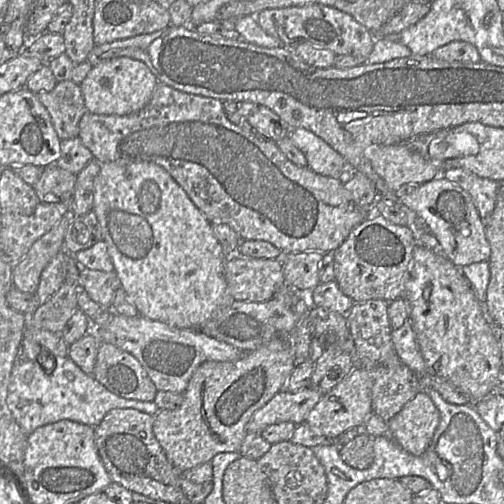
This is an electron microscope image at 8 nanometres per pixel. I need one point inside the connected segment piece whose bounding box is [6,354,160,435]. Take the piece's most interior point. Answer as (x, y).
(36, 397)

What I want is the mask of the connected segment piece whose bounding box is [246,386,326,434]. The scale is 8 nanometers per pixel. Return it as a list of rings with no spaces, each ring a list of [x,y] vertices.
[[[310,386],[295,392],[290,392],[285,388],[279,391],[271,400],[252,415],[250,421],[246,425],[246,433],[261,434],[266,427],[280,422],[289,421],[296,425],[305,423],[309,412],[324,394],[326,393],[321,393]]]

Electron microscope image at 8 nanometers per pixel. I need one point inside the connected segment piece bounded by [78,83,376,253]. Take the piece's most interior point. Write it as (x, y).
(235, 177)

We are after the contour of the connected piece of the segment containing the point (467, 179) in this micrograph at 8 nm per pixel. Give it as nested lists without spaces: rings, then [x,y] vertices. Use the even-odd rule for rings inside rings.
[[[461,168],[444,171],[443,178],[458,184],[470,194],[484,223],[484,220],[494,210],[498,183],[488,178],[479,177]]]

